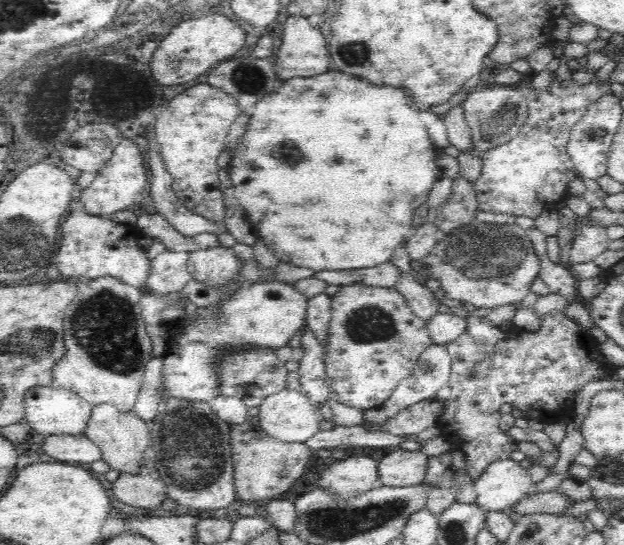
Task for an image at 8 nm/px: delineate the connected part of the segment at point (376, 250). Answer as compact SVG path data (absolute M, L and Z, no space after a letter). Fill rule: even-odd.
M327 71L317 76L296 76L286 80L275 92L261 98L253 106L253 116L249 120L253 124L247 128L247 132L243 134L243 138L237 142L237 146L233 150L229 174L235 196L240 202L241 208L244 208L246 212L246 219L251 223L254 232L261 240L264 240L267 248L277 257L277 260L298 267L312 268L314 271L371 268L379 266L383 262L389 262L395 248L411 234L412 216L417 208L426 203L433 183L440 174L437 164L439 150L432 143L417 110L413 110L409 106L407 94L401 88L405 88L405 84L399 84L399 88L397 86L393 86L393 88L391 86L373 86L367 80L359 80L345 72Z

